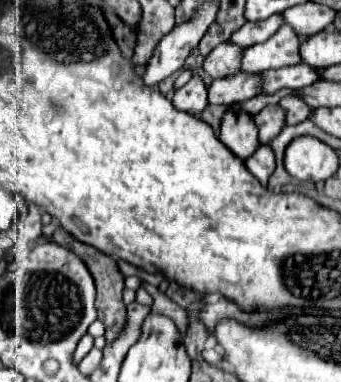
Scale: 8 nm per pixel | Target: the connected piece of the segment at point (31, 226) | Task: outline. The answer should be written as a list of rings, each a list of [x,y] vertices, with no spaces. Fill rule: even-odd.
[[[29,204],[27,212],[17,222],[17,230],[19,230],[21,238],[35,240],[35,238],[41,236],[41,228],[43,228],[43,224],[41,224],[41,210],[37,206]]]

